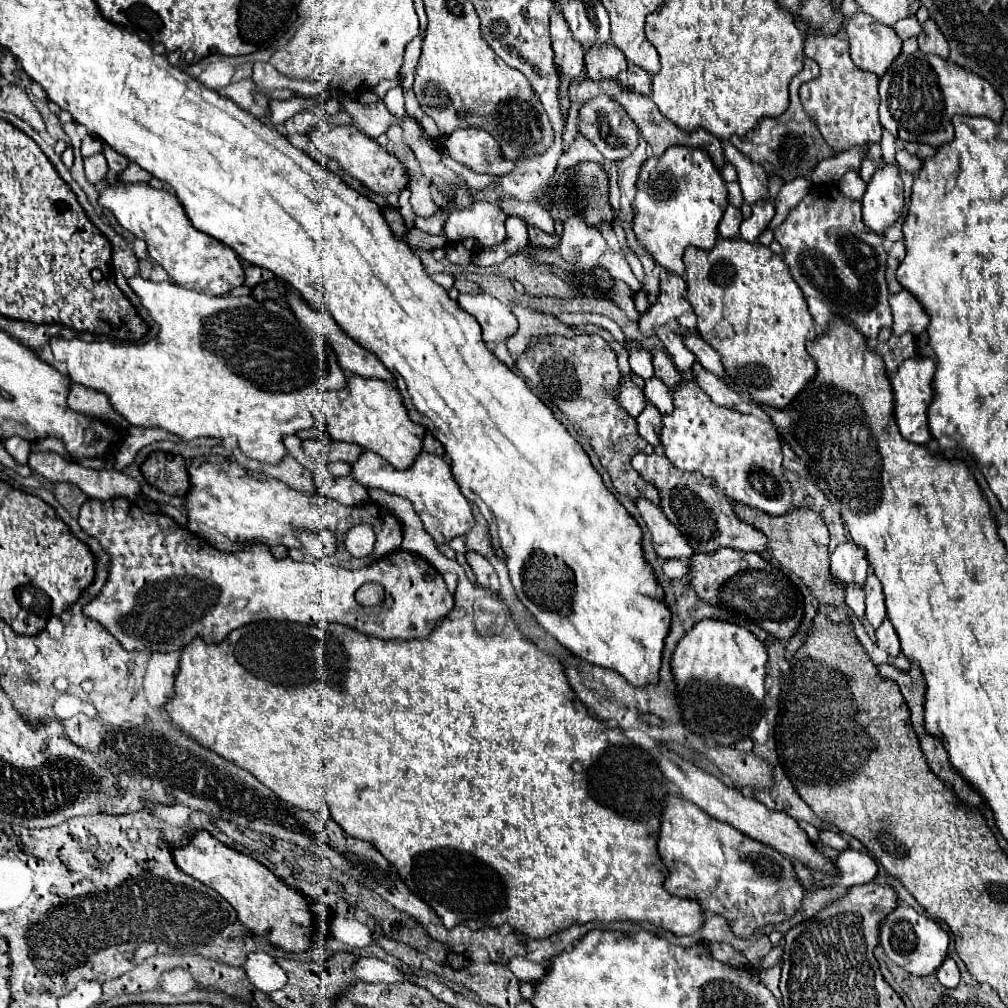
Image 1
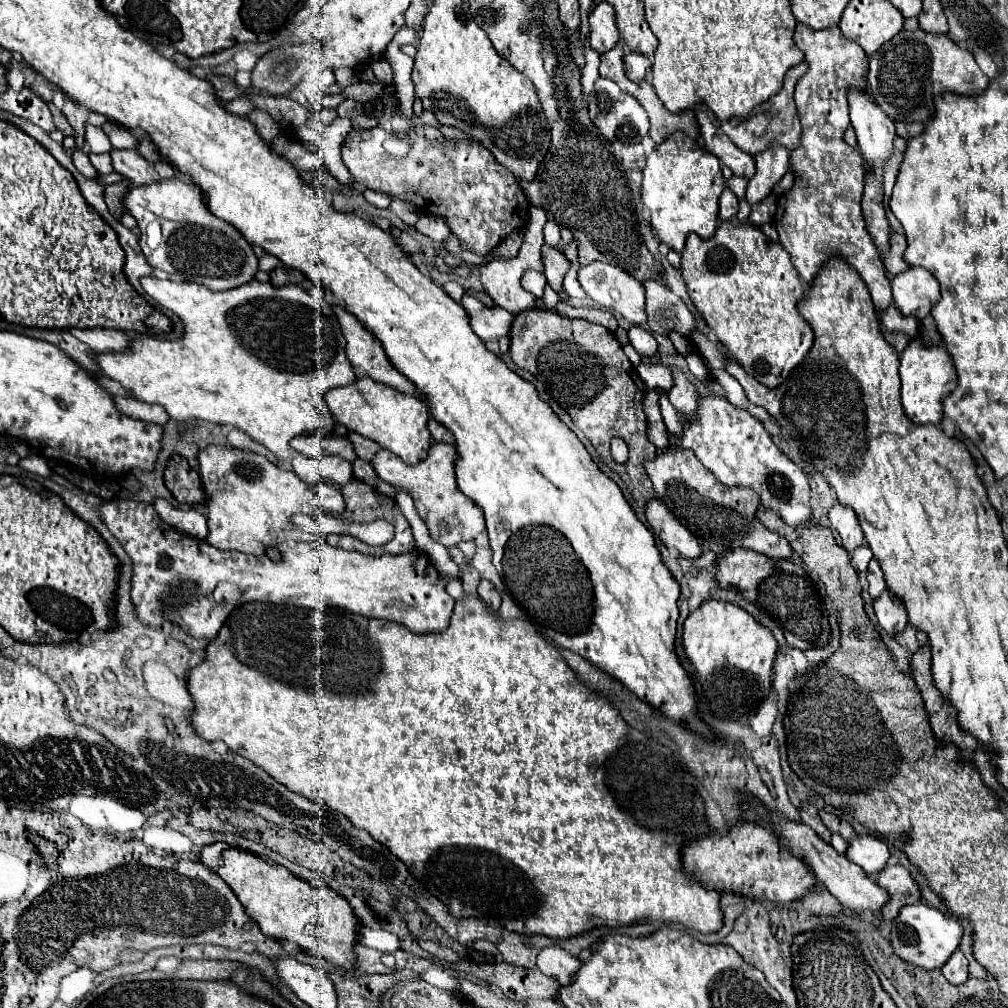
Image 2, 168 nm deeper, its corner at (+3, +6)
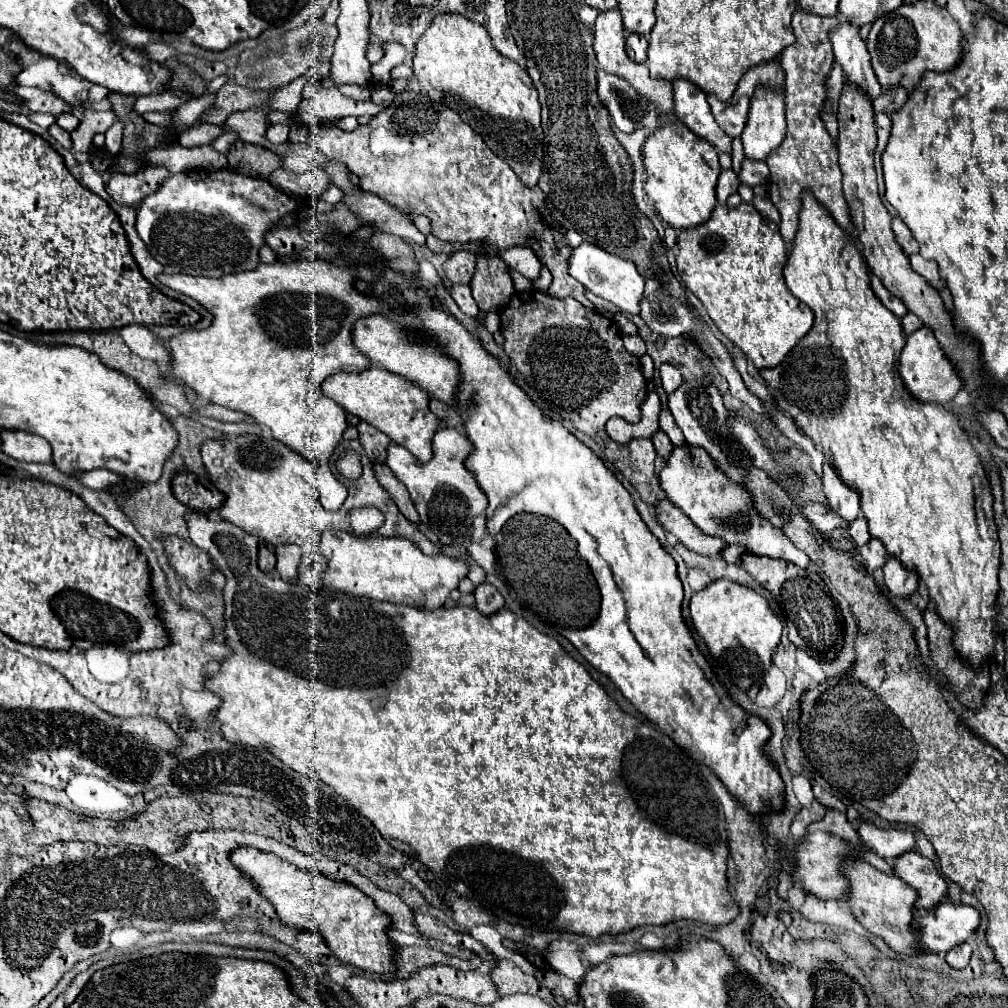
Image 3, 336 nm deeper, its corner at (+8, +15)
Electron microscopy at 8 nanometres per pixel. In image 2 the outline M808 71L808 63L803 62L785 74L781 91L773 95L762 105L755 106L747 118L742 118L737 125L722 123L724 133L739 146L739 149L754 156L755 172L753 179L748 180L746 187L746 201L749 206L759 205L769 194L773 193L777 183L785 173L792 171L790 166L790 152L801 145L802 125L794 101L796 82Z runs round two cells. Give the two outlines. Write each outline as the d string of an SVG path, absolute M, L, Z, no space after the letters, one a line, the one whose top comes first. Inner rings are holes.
M805 60L800 65L789 69L787 74L785 74L784 85L779 93L773 95L773 97L762 103L762 105L755 106L751 110L751 114L747 118L742 118L743 121L739 121L737 125L722 123L724 133L733 143L739 146L739 149L753 156L774 146L786 147L790 152L797 150L801 145L802 125L794 101L794 90L796 82L807 71L808 63Z
M774 146L754 155L755 172L753 179L748 180L746 187L746 201L749 206L759 205L769 194L773 193L777 183L782 180L785 173L792 171L790 166L790 151L786 147Z

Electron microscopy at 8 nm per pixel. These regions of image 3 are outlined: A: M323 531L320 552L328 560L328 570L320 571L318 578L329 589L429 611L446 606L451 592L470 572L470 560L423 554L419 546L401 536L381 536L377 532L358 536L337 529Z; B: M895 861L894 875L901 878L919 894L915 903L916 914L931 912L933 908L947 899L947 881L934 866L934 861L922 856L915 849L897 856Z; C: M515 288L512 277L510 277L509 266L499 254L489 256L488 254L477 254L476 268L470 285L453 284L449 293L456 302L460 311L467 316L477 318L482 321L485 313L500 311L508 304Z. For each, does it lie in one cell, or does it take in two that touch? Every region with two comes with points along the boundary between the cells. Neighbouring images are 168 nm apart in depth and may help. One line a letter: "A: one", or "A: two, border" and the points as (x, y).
A: one
B: one
C: two, border (470, 285), (472, 297), (478, 307), (477, 317)

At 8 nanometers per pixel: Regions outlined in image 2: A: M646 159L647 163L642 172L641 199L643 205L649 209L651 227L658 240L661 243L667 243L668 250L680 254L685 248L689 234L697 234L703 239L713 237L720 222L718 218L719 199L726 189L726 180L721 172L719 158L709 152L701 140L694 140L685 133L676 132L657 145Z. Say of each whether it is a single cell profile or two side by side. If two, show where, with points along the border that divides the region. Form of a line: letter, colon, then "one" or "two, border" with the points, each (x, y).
A: one

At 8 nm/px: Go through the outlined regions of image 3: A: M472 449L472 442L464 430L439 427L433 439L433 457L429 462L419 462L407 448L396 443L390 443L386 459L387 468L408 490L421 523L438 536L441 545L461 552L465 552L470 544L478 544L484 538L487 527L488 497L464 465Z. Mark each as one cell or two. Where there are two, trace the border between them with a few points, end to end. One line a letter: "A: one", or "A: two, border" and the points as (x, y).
A: one

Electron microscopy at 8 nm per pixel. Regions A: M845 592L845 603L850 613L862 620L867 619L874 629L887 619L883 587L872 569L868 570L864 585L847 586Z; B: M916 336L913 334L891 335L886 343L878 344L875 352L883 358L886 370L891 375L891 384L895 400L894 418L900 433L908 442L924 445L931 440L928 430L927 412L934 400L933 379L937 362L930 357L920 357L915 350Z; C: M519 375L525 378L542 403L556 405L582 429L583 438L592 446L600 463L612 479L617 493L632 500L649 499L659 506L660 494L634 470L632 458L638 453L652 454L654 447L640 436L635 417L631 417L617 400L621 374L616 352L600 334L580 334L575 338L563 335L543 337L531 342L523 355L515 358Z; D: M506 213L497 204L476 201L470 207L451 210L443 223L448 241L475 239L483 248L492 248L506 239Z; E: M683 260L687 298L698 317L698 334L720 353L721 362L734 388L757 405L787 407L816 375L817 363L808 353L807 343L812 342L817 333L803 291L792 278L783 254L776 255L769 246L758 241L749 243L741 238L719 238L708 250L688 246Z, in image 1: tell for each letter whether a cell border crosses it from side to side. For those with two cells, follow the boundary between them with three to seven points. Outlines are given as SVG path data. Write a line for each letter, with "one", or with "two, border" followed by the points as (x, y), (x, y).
A: two, border (864, 585), (864, 601), (865, 617)
B: two, border (916, 354), (906, 358), (891, 375)
C: one
D: one
E: one

